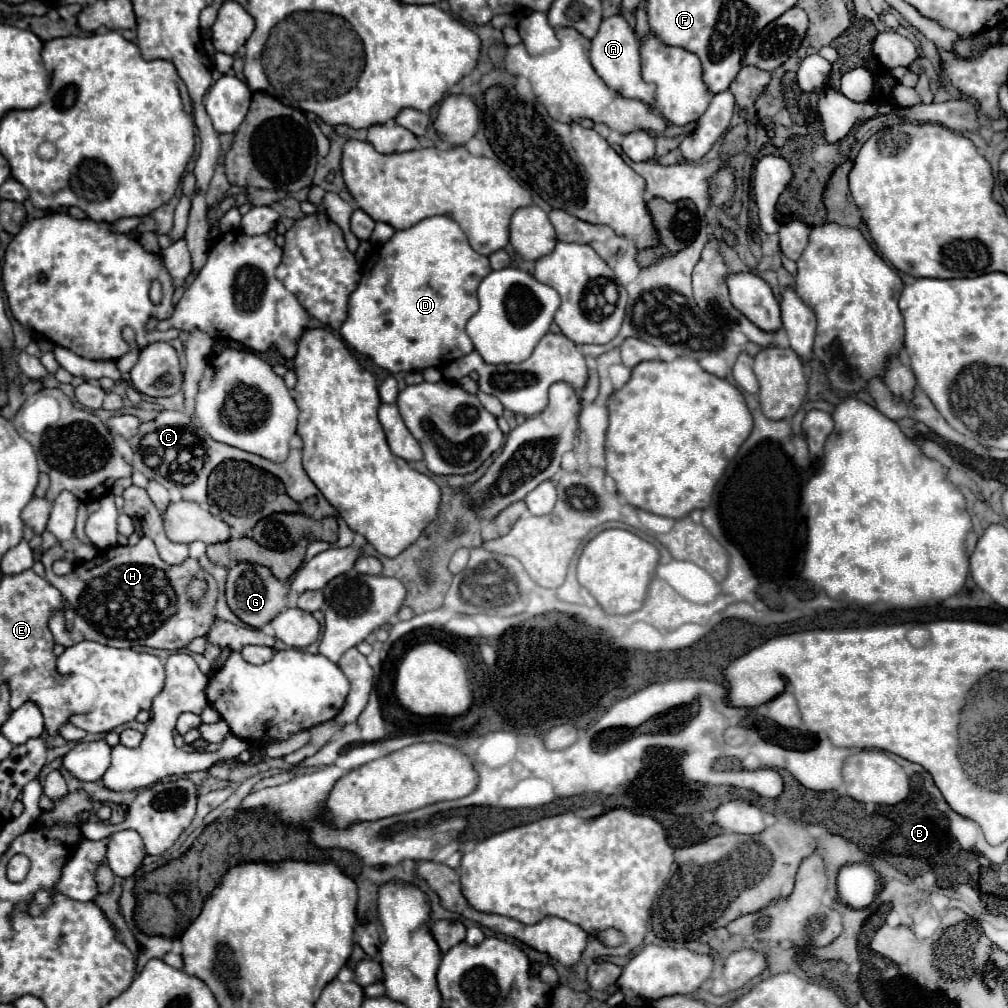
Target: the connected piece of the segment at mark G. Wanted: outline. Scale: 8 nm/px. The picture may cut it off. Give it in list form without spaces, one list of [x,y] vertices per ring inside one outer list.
[[[239,562],[229,568],[227,576],[227,604],[229,608],[249,626],[261,628],[263,624],[271,622],[277,612],[281,612],[287,604],[287,584],[277,580],[267,566]]]

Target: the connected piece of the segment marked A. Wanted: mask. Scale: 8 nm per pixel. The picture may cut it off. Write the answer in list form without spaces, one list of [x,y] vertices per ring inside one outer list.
[[[621,14],[609,16],[601,22],[599,32],[591,40],[591,64],[595,72],[617,92],[621,92],[625,98],[637,98],[647,104],[653,104],[653,94],[655,86],[647,84],[641,78],[641,58],[639,58],[639,42],[633,32],[633,28],[627,24],[627,20]]]

